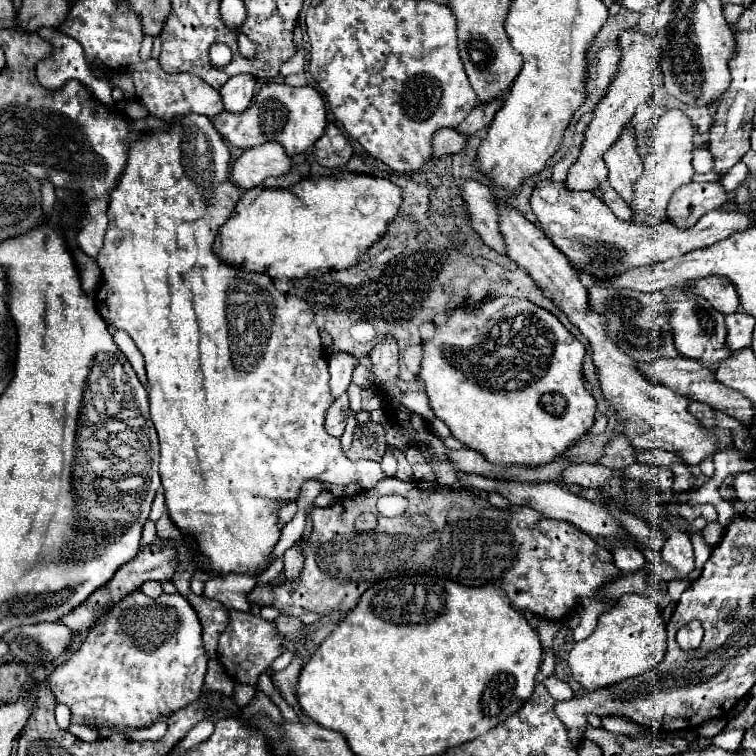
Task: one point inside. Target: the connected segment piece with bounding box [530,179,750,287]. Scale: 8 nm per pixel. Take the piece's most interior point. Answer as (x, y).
(582, 226)

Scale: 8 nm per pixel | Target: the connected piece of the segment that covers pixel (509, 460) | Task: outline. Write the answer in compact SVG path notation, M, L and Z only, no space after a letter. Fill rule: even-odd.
M496 297L490 301L478 301L478 305L460 305L450 309L446 323L436 325L436 335L430 341L422 343L424 347L424 359L422 359L422 369L418 373L418 379L426 387L426 395L430 399L430 407L438 419L442 419L452 435L462 441L466 447L480 451L488 461L496 465L544 465L552 461L554 457L562 455L576 439L580 439L594 423L594 413L596 413L596 401L594 397L586 391L584 387L584 377L582 377L582 359L586 355L584 345L546 309L538 307L536 303L528 299L518 299L518 297Z

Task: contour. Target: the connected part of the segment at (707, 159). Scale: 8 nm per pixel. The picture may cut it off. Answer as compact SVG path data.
M696 143L694 147L694 157L692 157L692 165L694 165L694 171L696 173L708 173L712 169L712 157L706 149L700 149L698 147L700 143Z

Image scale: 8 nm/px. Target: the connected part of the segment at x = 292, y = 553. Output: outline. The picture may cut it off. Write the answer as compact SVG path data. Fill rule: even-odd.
M297 541L289 550L283 555L284 567L283 573L287 579L294 581L298 578L303 567L303 557L300 553L300 541Z

